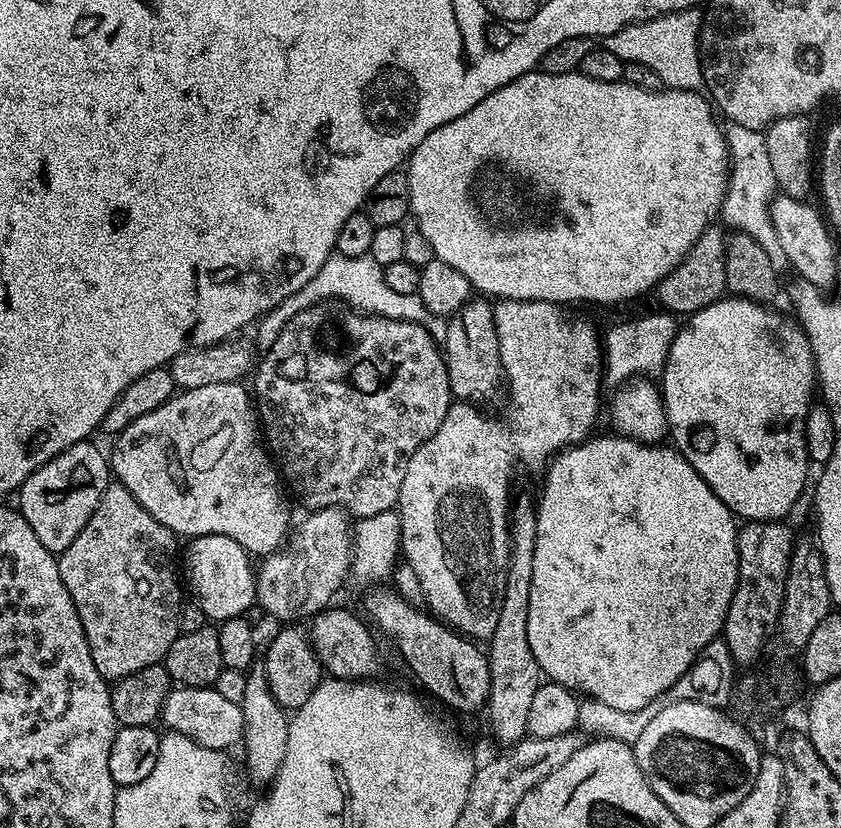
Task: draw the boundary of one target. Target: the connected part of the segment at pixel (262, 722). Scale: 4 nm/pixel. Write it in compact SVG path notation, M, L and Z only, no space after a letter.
M256 666L246 675L246 690L240 701L240 709L244 715L244 768L248 771L248 780L252 784L271 785L273 778L282 766L282 758L286 758L286 742L288 741L289 713L270 692L266 670Z

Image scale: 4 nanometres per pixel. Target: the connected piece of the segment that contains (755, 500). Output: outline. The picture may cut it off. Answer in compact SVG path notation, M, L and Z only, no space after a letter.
M725 295L713 304L707 304L702 310L691 313L687 317L688 325L677 331L674 342L670 346L670 354L666 358L662 369L664 381L659 381L658 387L664 398L664 413L668 419L668 430L671 443L677 452L680 452L694 470L722 498L724 505L732 511L732 515L741 521L750 520L779 520L785 519L784 515L795 506L808 484L808 468L810 461L806 450L806 414L814 403L814 393L818 388L816 363L814 354L810 350L810 342L806 334L800 329L791 315L783 316L775 312L768 304L759 304L756 300L745 300L743 296Z

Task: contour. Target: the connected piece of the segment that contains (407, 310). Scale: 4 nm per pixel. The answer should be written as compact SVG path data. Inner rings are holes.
M333 254L322 266L322 270L318 270L318 274L314 274L314 278L310 278L310 282L302 286L302 290L298 290L298 294L290 294L290 298L278 302L274 310L260 317L254 328L255 347L267 350L270 346L274 346L276 336L282 330L282 326L286 326L286 322L290 322L294 314L302 314L302 310L325 302L343 302L347 307L370 316L385 316L388 319L405 320L415 324L427 325L430 320L430 313L420 301L419 295L394 294L394 290L386 286L383 267L378 262L374 262L370 254L358 258L346 258Z

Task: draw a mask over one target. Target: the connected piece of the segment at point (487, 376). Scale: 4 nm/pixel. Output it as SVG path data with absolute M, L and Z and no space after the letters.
M470 298L447 317L446 324L448 329L444 332L444 340L442 339L442 351L453 397L460 402L483 405L483 400L490 399L499 388L501 391L504 380L493 305L484 298Z

